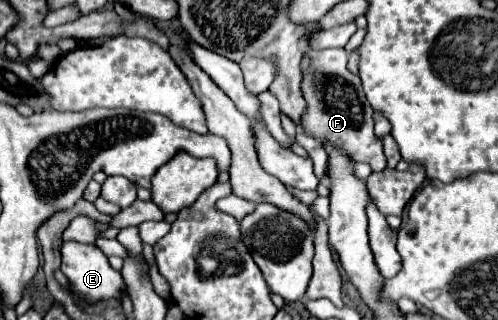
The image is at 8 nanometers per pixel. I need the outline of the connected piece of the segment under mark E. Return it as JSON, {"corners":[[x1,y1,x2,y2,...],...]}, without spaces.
{"corners":[[63,242,61,246,61,272,67,276,69,284,71,284,71,292,87,302,87,304,95,304,99,300,123,300,125,292,127,292,127,284,121,276,121,272,113,270,111,264,107,262,105,254,95,246,95,244,81,244,81,242]]}

